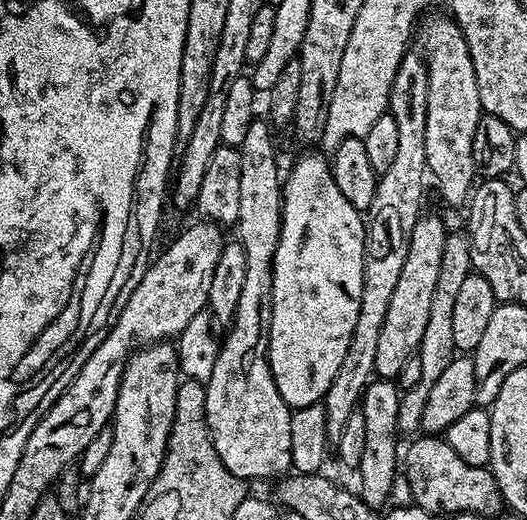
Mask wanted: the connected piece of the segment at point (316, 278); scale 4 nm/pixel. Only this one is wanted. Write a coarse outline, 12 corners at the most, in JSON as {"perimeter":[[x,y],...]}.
{"perimeter":[[329,159],[283,179],[268,363],[323,399],[362,304],[364,218]]}

